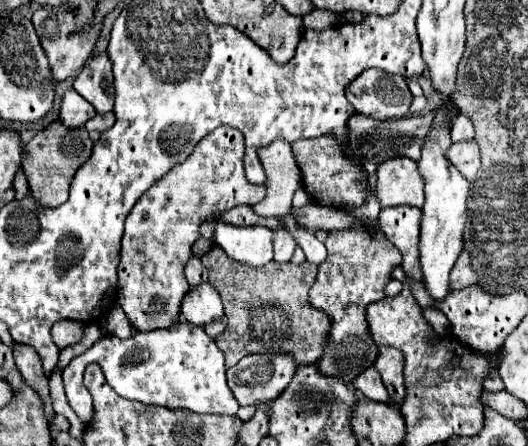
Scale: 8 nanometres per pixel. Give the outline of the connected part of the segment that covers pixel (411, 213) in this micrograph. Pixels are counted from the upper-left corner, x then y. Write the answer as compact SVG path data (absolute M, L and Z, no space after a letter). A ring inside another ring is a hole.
M396 205L396 207L384 207L378 219L380 229L386 233L388 241L396 245L396 249L402 253L404 271L414 279L422 279L418 261L420 215L422 211L416 207Z

